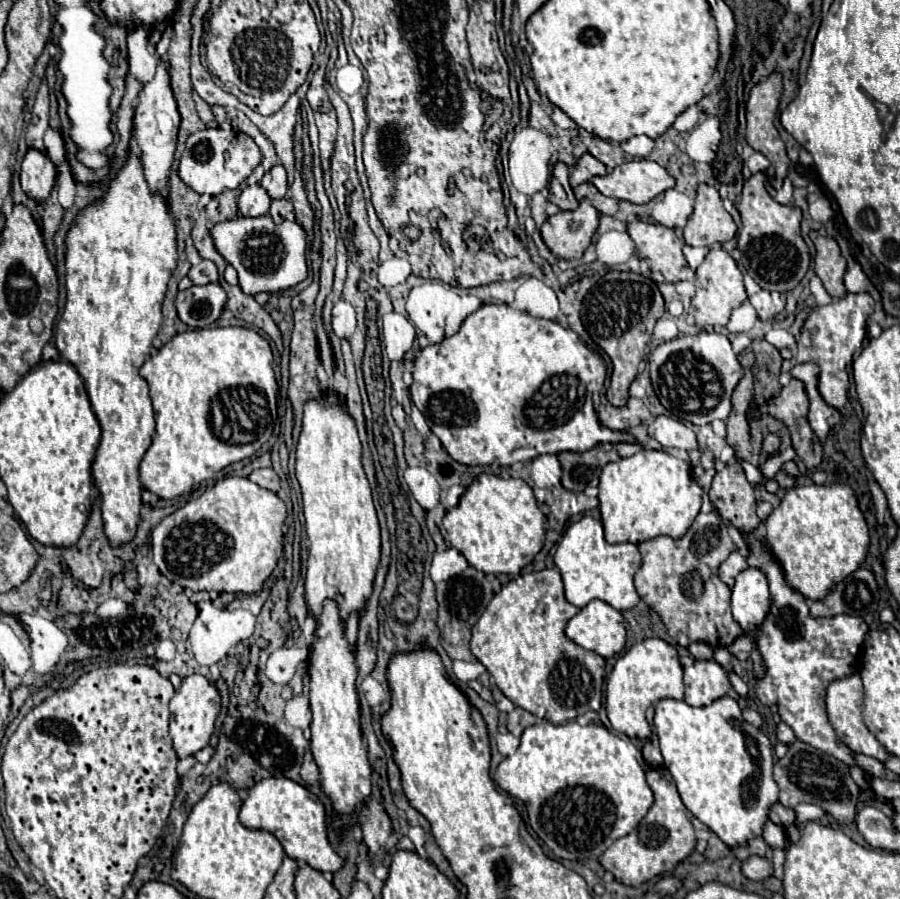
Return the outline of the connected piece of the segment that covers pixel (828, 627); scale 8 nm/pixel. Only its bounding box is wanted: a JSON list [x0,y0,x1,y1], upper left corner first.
[743,534,867,764]

